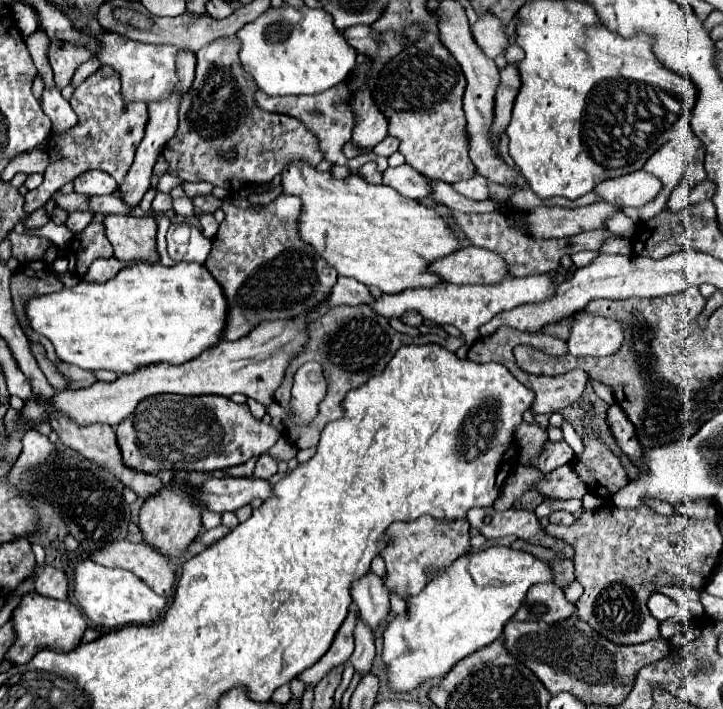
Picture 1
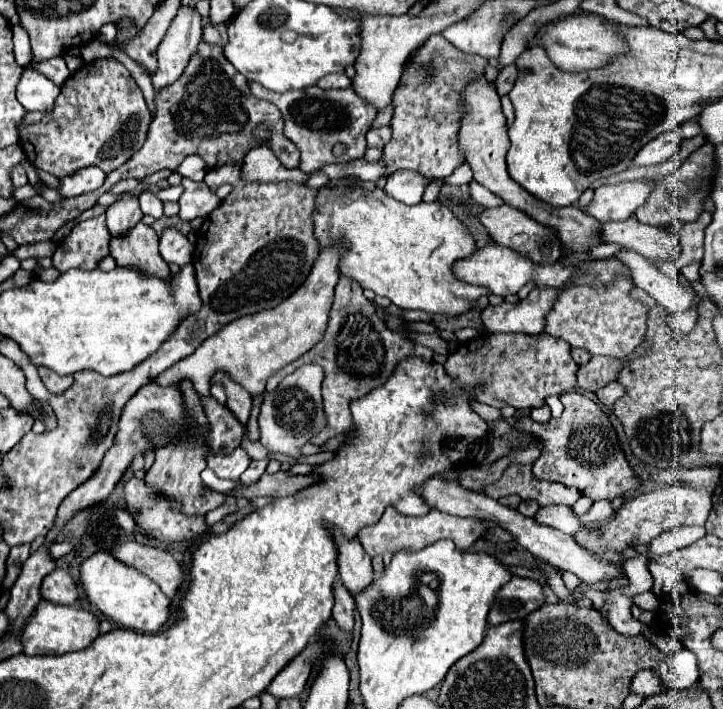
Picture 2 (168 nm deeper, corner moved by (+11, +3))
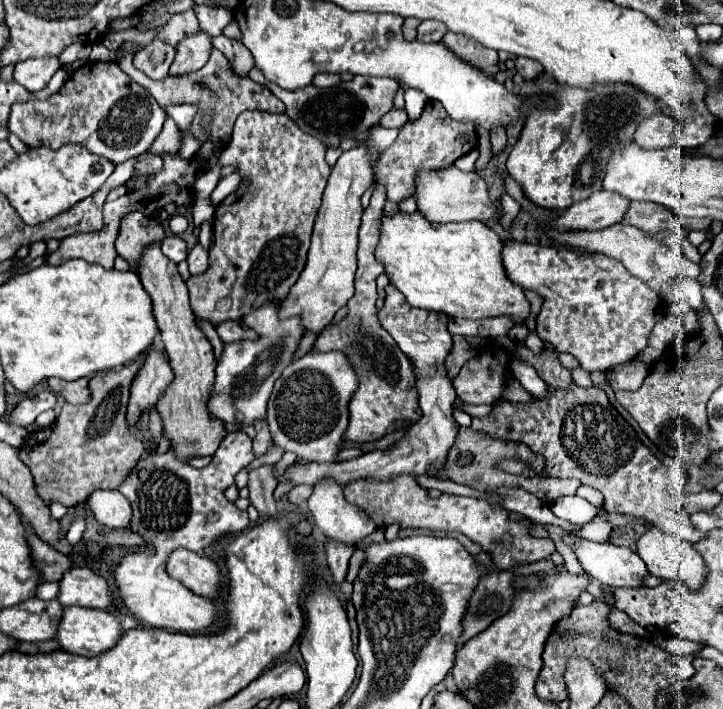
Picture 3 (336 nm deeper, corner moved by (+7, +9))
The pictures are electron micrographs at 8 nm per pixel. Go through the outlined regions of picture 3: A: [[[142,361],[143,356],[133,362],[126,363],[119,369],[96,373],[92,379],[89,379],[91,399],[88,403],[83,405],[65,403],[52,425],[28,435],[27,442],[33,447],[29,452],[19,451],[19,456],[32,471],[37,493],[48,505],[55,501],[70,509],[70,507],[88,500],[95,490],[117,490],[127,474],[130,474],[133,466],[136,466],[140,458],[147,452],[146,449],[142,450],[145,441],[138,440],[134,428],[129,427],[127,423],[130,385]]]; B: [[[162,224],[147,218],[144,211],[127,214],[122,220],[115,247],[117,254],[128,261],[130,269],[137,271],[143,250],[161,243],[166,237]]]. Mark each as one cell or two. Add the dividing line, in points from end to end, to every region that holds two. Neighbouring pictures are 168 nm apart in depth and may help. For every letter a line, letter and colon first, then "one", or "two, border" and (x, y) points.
A: one
B: one

